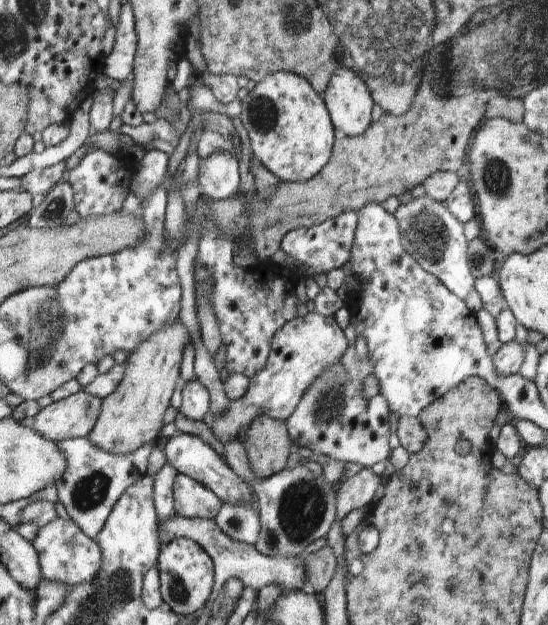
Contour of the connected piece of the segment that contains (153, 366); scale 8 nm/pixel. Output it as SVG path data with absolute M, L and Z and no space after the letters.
M178 319L156 330L148 339L127 354L124 375L114 391L101 403L101 415L88 439L113 454L135 452L143 443L155 443L167 427L163 423L174 389L181 383L180 366L191 337Z

